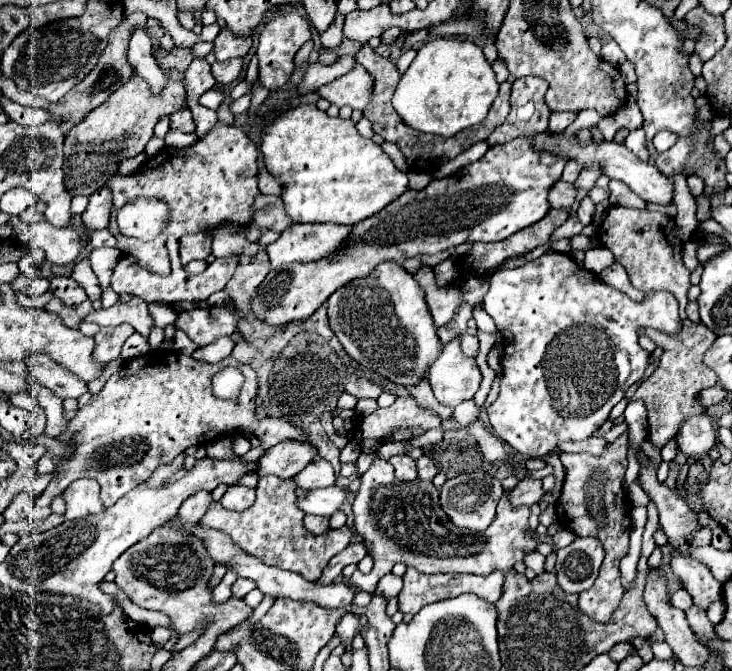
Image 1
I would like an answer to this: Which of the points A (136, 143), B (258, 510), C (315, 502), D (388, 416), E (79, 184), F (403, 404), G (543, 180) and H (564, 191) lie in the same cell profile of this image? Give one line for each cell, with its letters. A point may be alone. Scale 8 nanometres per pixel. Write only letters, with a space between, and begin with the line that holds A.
A E
B
C
D F
G
H

